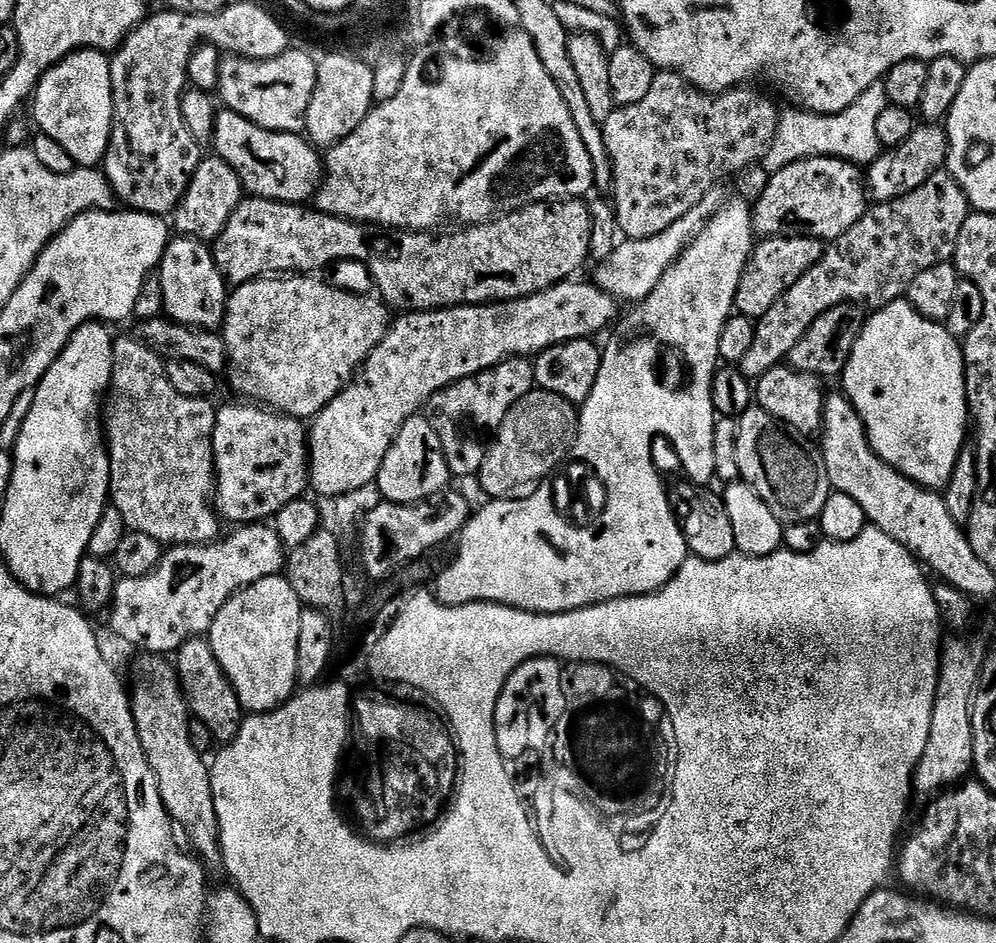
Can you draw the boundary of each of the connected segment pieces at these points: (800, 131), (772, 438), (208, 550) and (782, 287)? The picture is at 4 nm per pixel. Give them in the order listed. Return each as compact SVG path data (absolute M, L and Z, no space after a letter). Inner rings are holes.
M879 83L870 86L866 94L833 116L820 116L796 106L789 107L789 112L781 111L774 138L764 151L762 167L765 168L765 173L777 172L799 160L808 160L811 156L833 156L857 166L874 163L882 151L878 142L878 117L887 105L888 92L883 83Z
M753 406L745 410L738 417L738 470L740 480L751 486L760 497L774 510L781 524L787 526L794 522L806 522L807 520L819 520L822 514L822 506L833 494L833 486L830 482L830 474L826 474L826 462L824 453L819 447L812 445L809 437L801 436L799 432L787 428L774 414L762 410L759 406Z
M271 523L245 524L226 536L210 544L181 544L169 547L153 572L142 578L130 576L121 579L116 585L116 599L112 601L110 609L113 630L126 643L133 644L136 648L145 648L145 653L174 654L191 636L211 633L218 610L226 606L231 596L249 588L262 578L279 576L285 571L286 549Z
M774 236L764 238L759 241L752 249L752 257L748 259L746 270L738 282L738 294L736 295L735 311L741 316L749 316L752 320L757 321L774 302L810 266L814 266L822 257L824 257L825 241L816 240L813 236Z

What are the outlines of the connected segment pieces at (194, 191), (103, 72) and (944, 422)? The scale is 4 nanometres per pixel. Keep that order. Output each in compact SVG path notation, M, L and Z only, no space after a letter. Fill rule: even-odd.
M215 154L205 155L200 161L194 178L190 178L190 186L174 213L174 228L181 236L193 236L195 240L215 242L226 230L226 222L230 222L230 214L238 210L241 200L245 199L244 183L240 176L220 156Z
M95 50L73 52L62 62L53 64L34 93L35 127L45 136L66 146L66 154L81 168L104 163L112 141L112 65L109 57Z
M901 298L885 308L873 311L865 319L864 329L844 367L843 395L858 410L868 431L872 448L894 470L929 490L943 490L954 474L954 462L966 446L964 435L970 432L968 387L964 373L964 350L939 320L926 318L907 299Z

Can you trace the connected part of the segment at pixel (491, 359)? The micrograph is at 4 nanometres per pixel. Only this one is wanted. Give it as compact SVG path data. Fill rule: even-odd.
M576 282L556 284L552 288L535 292L533 296L524 296L521 300L506 300L498 304L482 304L479 306L437 308L430 312L410 312L401 315L401 320L393 319L388 332L382 338L382 342L368 355L367 360L364 361L355 379L349 383L348 387L341 390L311 421L312 428L310 424L310 431L308 432L308 466L310 469L310 484L314 492L316 488L315 495L321 497L349 494L351 491L359 490L367 484L373 483L378 474L378 470L382 466L382 462L386 458L386 450L390 450L390 446L394 442L398 430L402 430L404 423L412 416L417 415L417 413L427 405L428 399L434 394L438 394L443 388L448 388L454 382L464 380L467 376L476 376L480 372L485 372L487 368L493 368L496 364L500 364L503 360L509 358L532 358L541 352L545 352L546 349L555 344L565 344L571 340L596 338L596 335L598 335L608 323L611 325L613 321L617 319L616 307L618 307L618 301L616 297L611 296L609 292L603 292L595 282L588 282L588 284L572 283Z

